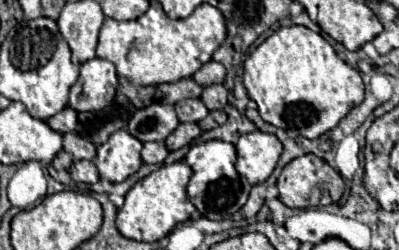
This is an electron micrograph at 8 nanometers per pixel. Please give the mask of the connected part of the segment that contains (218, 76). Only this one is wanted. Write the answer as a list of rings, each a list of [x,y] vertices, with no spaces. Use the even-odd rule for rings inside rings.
[[[210,60],[208,64],[204,64],[192,78],[202,86],[212,86],[212,84],[222,84],[224,82],[224,76],[226,76],[226,68],[220,64],[220,62],[214,62]]]

